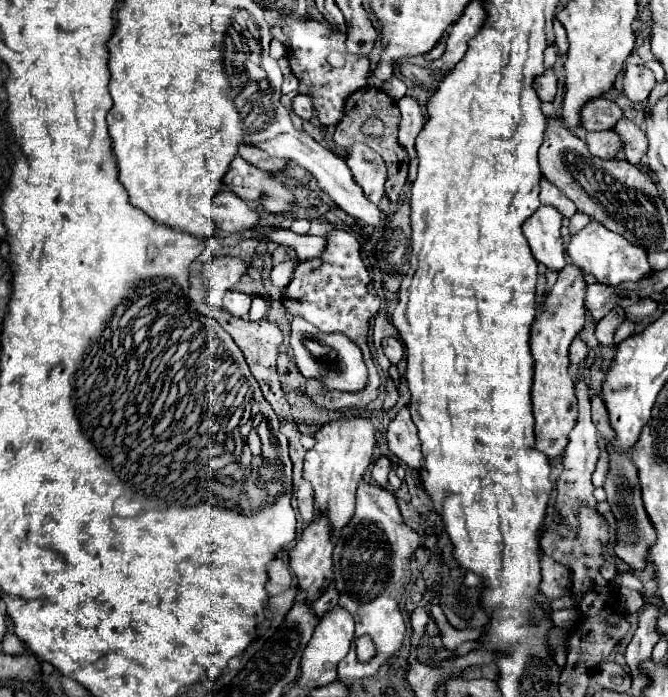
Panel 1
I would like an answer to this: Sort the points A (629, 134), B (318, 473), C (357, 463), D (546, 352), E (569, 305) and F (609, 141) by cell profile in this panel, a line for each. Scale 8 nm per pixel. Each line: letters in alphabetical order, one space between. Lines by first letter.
A
B C
D E
F

